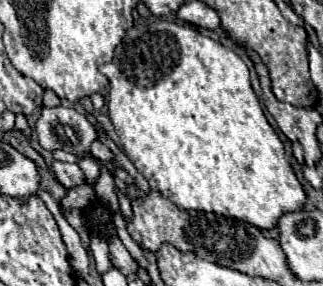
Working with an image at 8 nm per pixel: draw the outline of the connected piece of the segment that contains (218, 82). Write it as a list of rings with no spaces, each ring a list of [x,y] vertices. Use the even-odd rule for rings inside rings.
[[[156,20],[156,22],[144,22],[144,24],[136,24],[130,30],[126,30],[122,42],[116,48],[116,54],[112,58],[112,62],[102,64],[100,72],[108,78],[110,82],[110,92],[108,92],[108,116],[116,128],[116,134],[120,136],[120,142],[124,146],[124,152],[128,154],[128,158],[132,160],[132,164],[136,166],[136,170],[150,182],[152,190],[158,190],[162,196],[166,196],[168,200],[172,200],[178,208],[182,210],[198,210],[198,212],[214,212],[214,214],[222,214],[222,216],[230,216],[230,218],[238,218],[242,222],[254,224],[260,230],[270,230],[278,224],[280,216],[296,212],[304,206],[306,202],[306,194],[302,184],[298,182],[290,160],[284,152],[284,146],[276,134],[276,130],[268,124],[262,104],[258,100],[258,96],[254,94],[252,86],[250,86],[250,70],[244,64],[244,60],[232,50],[222,46],[218,40],[212,40],[208,36],[204,36],[202,32],[198,32],[192,26],[186,24],[178,24],[178,22],[170,22],[170,20]]]

